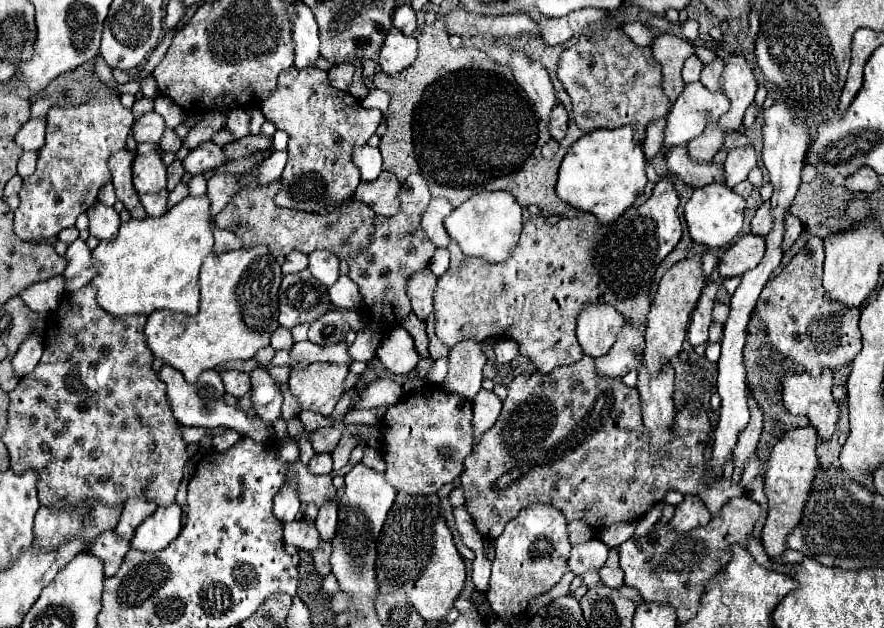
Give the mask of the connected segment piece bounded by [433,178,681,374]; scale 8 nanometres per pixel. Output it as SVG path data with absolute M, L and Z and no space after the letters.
M663 178L655 184L653 188L653 194L651 198L639 206L635 212L639 218L627 218L627 212L615 220L613 224L607 224L607 226L595 226L595 220L591 220L591 216L585 216L583 218L583 224L581 224L581 216L573 218L573 220L567 220L567 218L561 218L557 224L551 224L545 216L533 216L525 226L523 226L523 232L521 232L521 238L519 238L519 244L515 246L515 250L511 252L511 256L501 262L501 264L485 264L483 260L479 258L465 258L463 264L459 268L449 268L439 280L437 280L437 288L435 288L435 296L433 296L433 312L435 312L435 334L439 336L439 340L453 348L455 344L459 344L459 340L487 340L487 338L497 338L497 340L513 340L517 342L519 346L519 354L529 358L535 366L537 366L537 372L541 374L547 374L551 372L553 368L557 366L569 366L569 364L575 364L583 358L583 352L581 352L581 346L577 342L577 336L575 336L575 326L577 326L577 316L579 312L583 310L585 304L611 304L615 306L615 310L629 322L629 324L635 324L635 326L647 326L647 314L649 314L649 308L651 308L651 298L649 298L649 286L653 282L653 276L659 268L659 264L673 252L673 248L677 246L677 242L681 240L681 222L679 222L679 216L677 216L677 206L679 206L679 198L677 198L677 192L673 190L671 186L671 180L669 178Z

